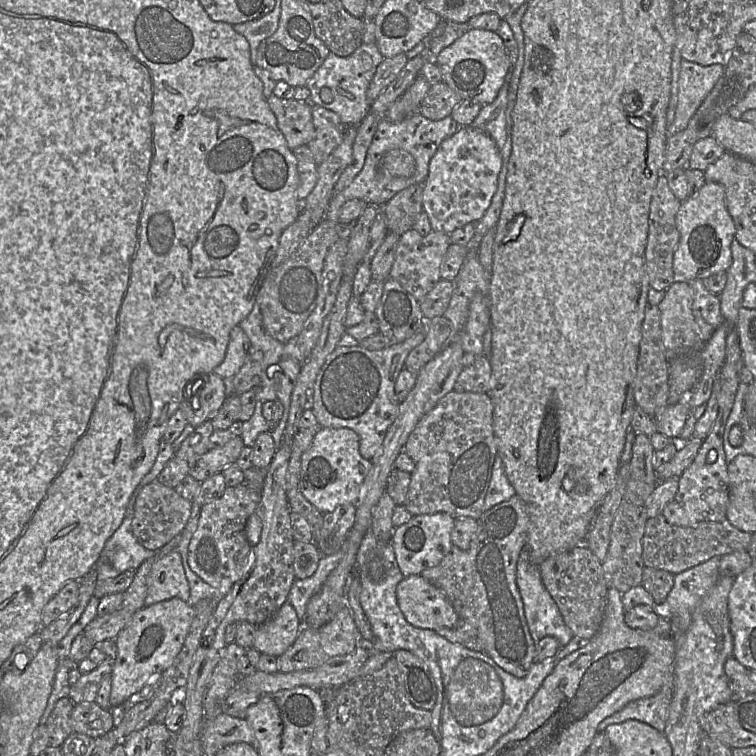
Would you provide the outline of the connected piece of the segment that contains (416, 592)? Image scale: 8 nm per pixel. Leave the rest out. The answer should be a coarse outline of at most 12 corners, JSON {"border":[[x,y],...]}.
{"border":[[422,575],[396,594],[413,626],[454,628],[460,619],[446,594]]}

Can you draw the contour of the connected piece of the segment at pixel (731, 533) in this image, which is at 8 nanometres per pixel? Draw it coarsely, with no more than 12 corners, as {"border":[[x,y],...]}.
{"border":[[727,518],[681,527],[646,522],[645,567],[678,574],[747,550],[752,533]]}

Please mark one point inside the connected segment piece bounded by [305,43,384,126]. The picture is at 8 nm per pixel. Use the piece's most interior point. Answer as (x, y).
(349, 77)

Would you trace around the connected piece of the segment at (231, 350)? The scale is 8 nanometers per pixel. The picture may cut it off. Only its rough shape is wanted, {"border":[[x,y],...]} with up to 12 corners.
{"border":[[230,332],[223,361],[212,373],[230,380],[244,364],[250,341]]}

